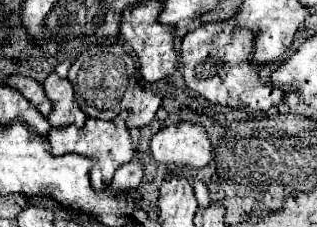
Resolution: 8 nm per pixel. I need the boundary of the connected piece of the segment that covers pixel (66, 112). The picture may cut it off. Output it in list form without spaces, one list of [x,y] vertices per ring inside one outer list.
[[[51,72],[43,82],[47,98],[53,102],[53,112],[49,114],[51,126],[69,126],[75,124],[77,128],[83,128],[87,116],[79,108],[75,100],[73,86],[67,78],[59,78],[55,72]]]

